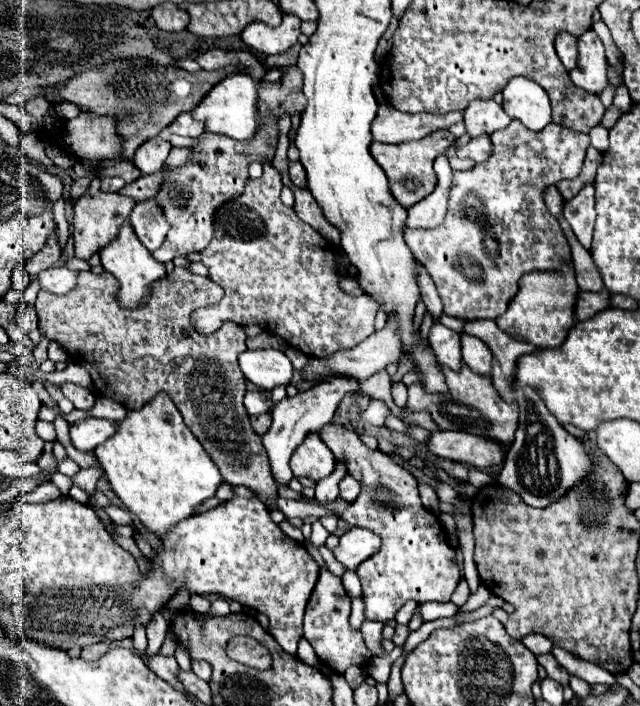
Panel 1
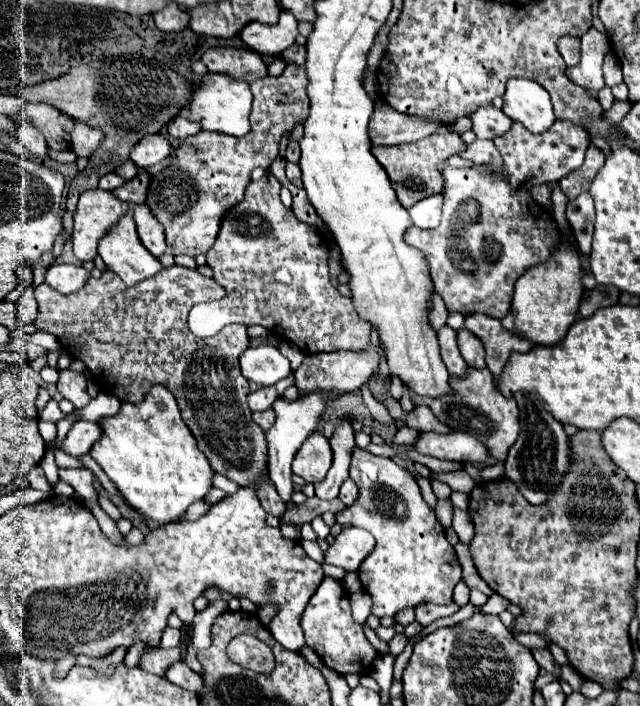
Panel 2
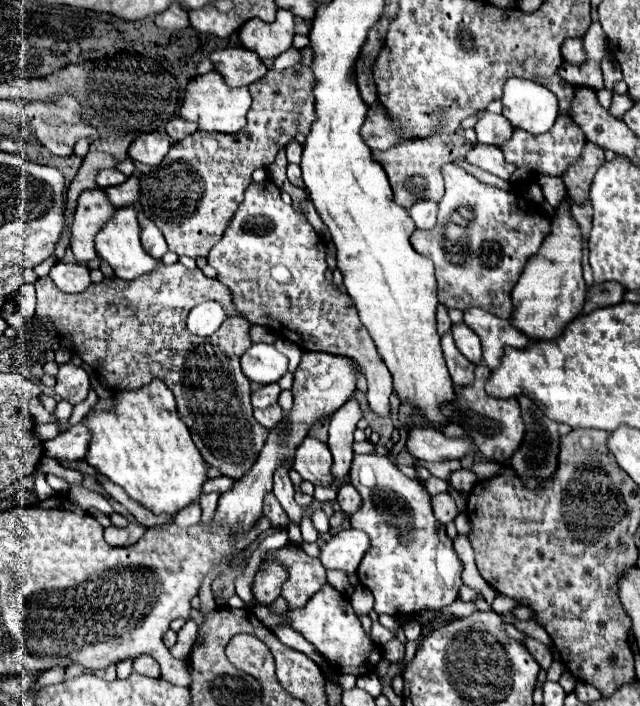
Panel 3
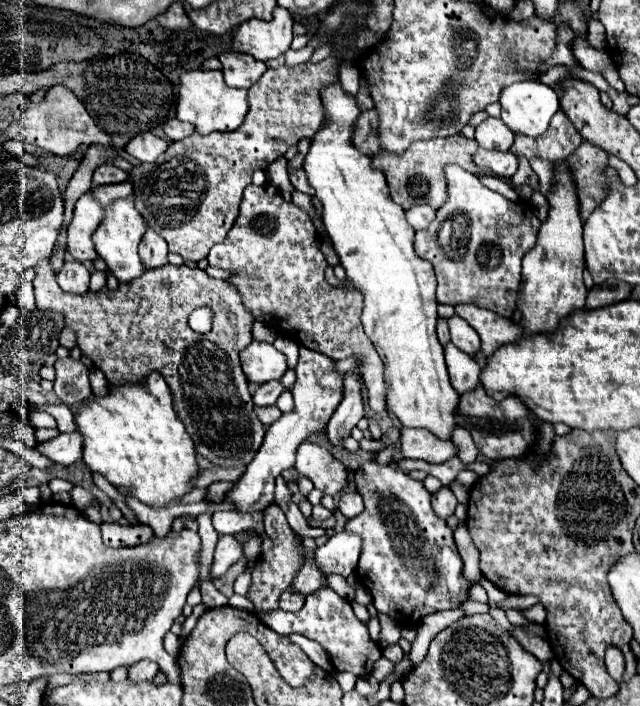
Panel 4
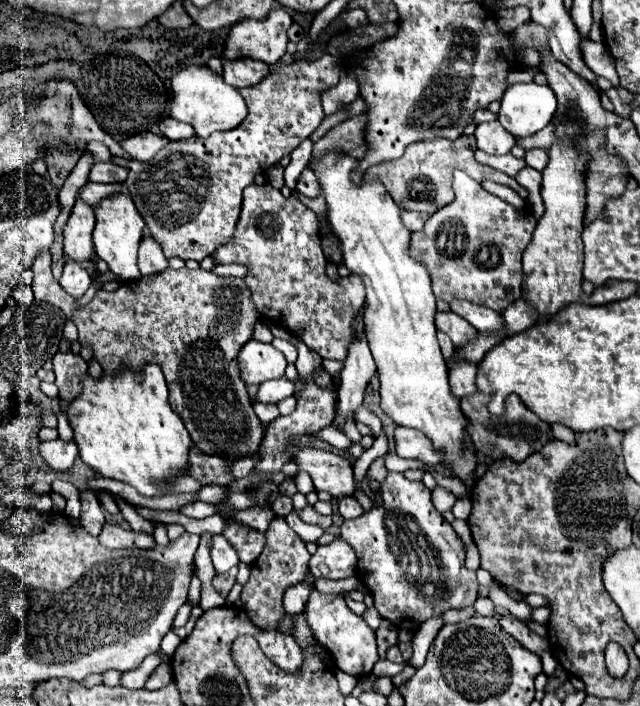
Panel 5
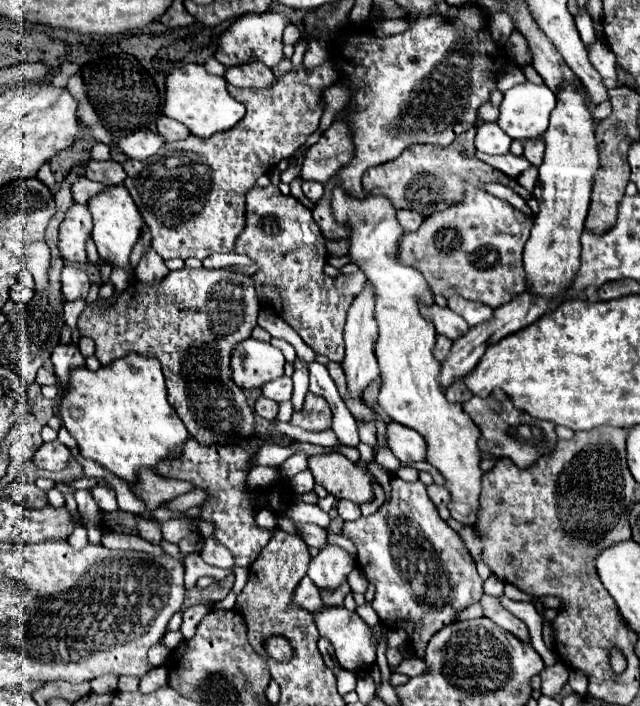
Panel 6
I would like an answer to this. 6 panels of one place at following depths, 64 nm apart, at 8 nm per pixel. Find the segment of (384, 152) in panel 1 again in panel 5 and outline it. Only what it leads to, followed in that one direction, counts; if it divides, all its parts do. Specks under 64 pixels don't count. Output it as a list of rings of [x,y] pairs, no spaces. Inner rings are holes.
[[[460,136],[456,140],[434,140],[434,142],[414,142],[406,148],[404,156],[398,160],[388,160],[380,162],[376,166],[370,166],[366,170],[366,180],[382,182],[392,200],[402,208],[402,210],[416,210],[416,212],[428,212],[434,214],[436,210],[444,208],[454,200],[454,190],[452,190],[452,172],[454,170],[464,170],[470,178],[482,182],[488,178],[496,178],[498,182],[510,186],[516,190],[522,198],[528,198],[526,188],[522,188],[514,178],[504,176],[502,172],[496,172],[494,168],[488,168],[474,158],[476,152],[476,138],[474,136]]]

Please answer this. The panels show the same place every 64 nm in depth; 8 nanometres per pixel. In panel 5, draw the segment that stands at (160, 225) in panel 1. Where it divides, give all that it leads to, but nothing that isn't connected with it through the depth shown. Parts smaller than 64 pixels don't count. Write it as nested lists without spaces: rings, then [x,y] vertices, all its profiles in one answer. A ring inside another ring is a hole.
[[[146,236],[140,242],[140,250],[138,250],[138,270],[140,270],[140,274],[142,276],[156,276],[166,268],[168,268],[168,260],[160,252],[160,244],[156,244],[152,240],[152,236]]]

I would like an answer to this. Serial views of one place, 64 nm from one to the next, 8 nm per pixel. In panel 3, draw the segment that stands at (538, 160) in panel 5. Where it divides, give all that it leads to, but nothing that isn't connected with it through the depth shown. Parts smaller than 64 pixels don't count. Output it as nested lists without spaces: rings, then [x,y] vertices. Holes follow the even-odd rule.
[[[538,176],[536,180],[542,188],[542,194],[546,198],[548,204],[552,204],[554,208],[560,204],[560,200],[566,196],[566,188],[564,188],[564,182],[560,176]]]

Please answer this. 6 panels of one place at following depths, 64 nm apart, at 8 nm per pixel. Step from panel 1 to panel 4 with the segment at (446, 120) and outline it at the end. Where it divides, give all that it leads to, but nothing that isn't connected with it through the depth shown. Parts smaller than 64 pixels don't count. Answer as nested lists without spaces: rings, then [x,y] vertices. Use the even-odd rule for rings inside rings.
[[[366,110],[360,114],[360,118],[354,124],[354,136],[352,136],[352,144],[364,154],[364,156],[374,156],[380,150],[380,142],[378,142],[378,114],[376,110]]]

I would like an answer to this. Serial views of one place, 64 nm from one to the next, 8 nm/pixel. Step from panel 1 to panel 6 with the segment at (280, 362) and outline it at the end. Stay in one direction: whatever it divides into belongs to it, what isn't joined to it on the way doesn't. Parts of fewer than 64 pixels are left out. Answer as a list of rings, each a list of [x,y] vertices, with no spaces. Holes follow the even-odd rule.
[[[254,338],[242,340],[232,348],[230,370],[232,382],[242,390],[262,388],[266,382],[284,374],[284,356],[268,342]]]

